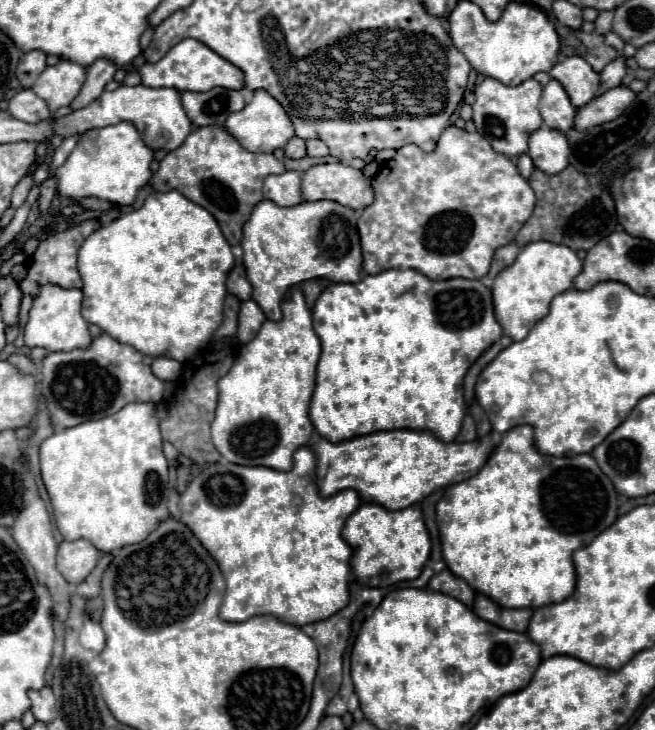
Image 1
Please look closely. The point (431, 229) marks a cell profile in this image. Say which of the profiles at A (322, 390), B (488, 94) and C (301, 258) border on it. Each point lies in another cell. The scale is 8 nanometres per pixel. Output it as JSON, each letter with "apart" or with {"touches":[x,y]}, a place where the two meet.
{"A":{"touches":[421,273]},"B":{"touches":[492,147]},"C":{"touches":[360,243]}}

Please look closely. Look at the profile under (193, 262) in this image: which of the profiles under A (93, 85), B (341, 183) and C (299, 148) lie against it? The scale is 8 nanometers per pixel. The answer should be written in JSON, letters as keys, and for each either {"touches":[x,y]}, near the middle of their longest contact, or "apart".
{"A":"apart","B":"apart","C":"apart"}

